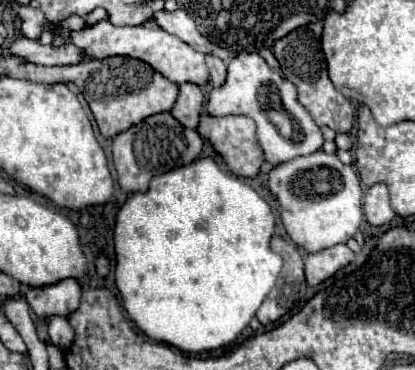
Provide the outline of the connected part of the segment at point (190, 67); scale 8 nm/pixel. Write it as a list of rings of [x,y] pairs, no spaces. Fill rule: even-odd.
[[[104,18],[104,20],[96,22],[94,26],[86,26],[78,32],[70,32],[70,36],[56,34],[52,46],[64,46],[64,44],[74,44],[76,48],[82,50],[82,54],[86,58],[92,58],[92,60],[102,60],[102,58],[108,58],[108,56],[138,58],[138,60],[150,64],[156,72],[160,72],[164,78],[168,78],[174,84],[192,82],[192,84],[204,86],[210,80],[206,64],[204,64],[204,54],[196,52],[186,42],[182,42],[180,38],[168,34],[166,30],[162,30],[154,22],[148,24],[148,28],[130,28],[130,26],[118,28],[108,18]]]

